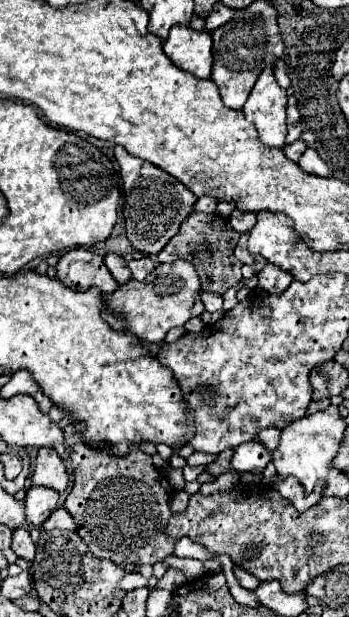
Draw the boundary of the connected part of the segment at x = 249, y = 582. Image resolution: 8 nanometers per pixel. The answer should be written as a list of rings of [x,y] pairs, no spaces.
[[[234,567],[234,575],[236,575],[238,583],[240,583],[244,589],[248,589],[248,591],[254,591],[254,589],[260,585],[260,581],[254,579],[254,575],[250,575],[248,571],[242,571],[242,569],[238,569],[238,567]]]

